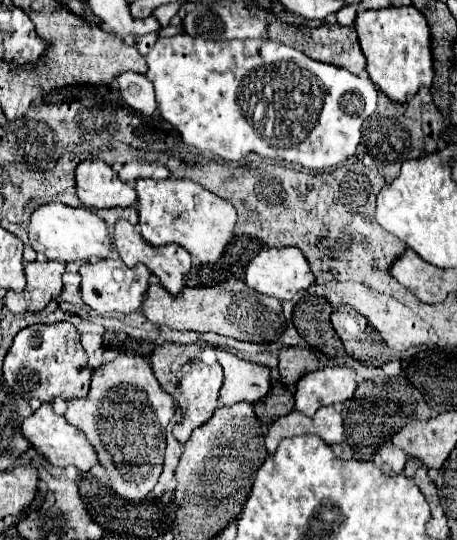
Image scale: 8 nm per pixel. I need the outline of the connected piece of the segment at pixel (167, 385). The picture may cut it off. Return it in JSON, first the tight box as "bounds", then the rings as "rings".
{"bounds":[150,342,200,394],"rings":[[[164,342],[162,346],[156,346],[152,356],[150,356],[150,364],[154,370],[154,376],[158,378],[160,386],[174,394],[178,388],[178,374],[182,364],[186,364],[188,360],[196,358],[200,352],[200,348],[194,346],[182,346],[182,344],[172,344],[172,342]]]}

